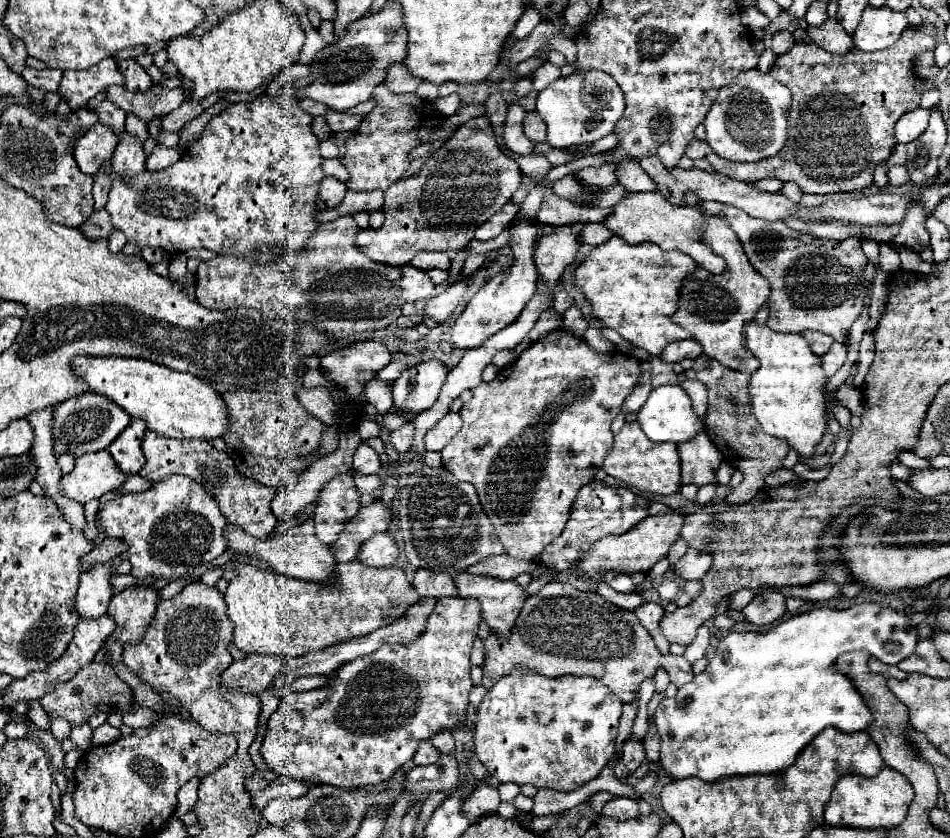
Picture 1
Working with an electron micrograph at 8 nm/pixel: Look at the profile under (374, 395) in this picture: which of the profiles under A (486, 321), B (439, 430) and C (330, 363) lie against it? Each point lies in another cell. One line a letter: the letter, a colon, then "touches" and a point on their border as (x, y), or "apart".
A: apart
B: apart
C: touches (363, 389)

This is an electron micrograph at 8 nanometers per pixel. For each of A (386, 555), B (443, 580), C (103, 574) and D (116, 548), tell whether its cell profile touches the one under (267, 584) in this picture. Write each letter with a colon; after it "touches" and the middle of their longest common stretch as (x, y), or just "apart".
A: touches (374, 567)
B: touches (415, 588)
C: apart
D: apart

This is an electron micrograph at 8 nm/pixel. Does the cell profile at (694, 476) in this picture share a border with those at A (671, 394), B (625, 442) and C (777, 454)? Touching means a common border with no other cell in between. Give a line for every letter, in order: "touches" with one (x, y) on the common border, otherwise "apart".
A: touches (691, 438)
B: touches (680, 464)
C: touches (714, 444)

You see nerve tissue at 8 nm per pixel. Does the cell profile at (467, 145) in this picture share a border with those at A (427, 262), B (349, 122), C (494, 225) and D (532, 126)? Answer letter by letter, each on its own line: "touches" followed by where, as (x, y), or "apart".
A: touches (430, 250)
B: apart
C: touches (489, 218)
D: apart

